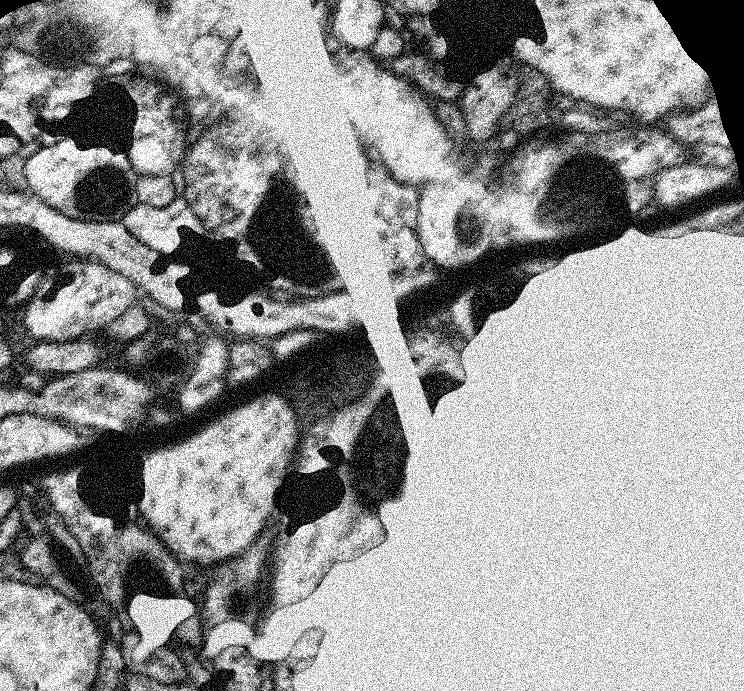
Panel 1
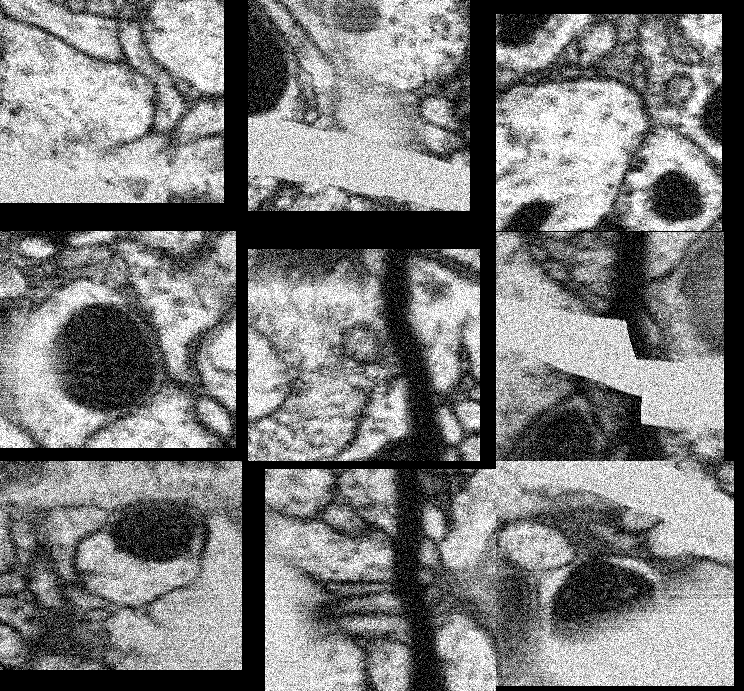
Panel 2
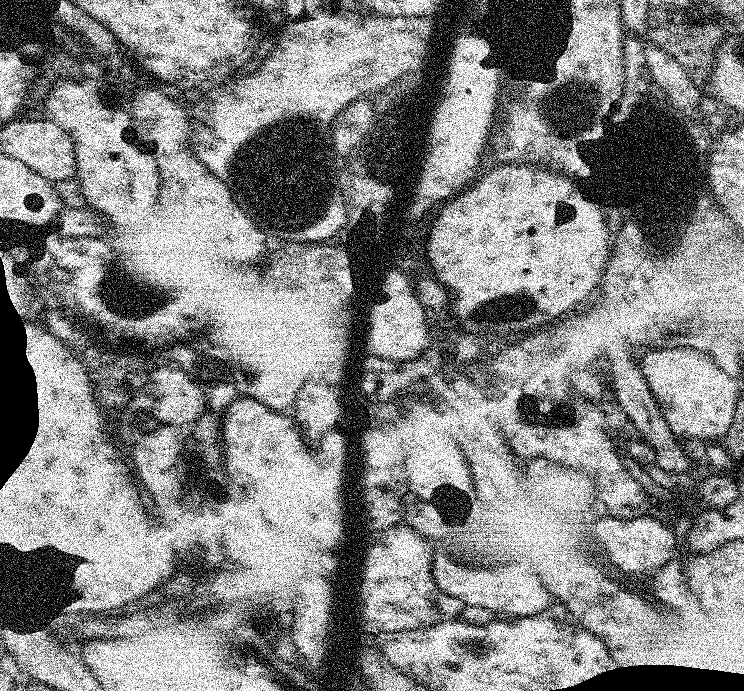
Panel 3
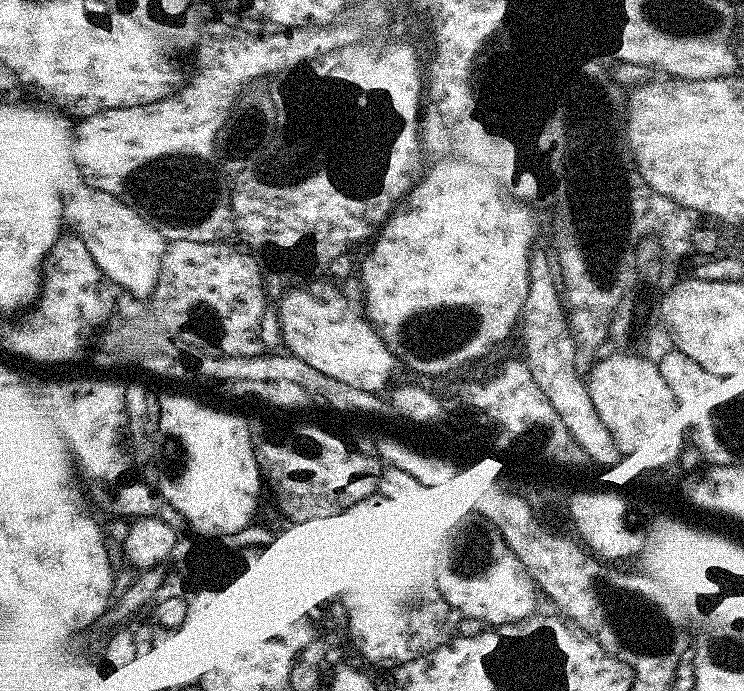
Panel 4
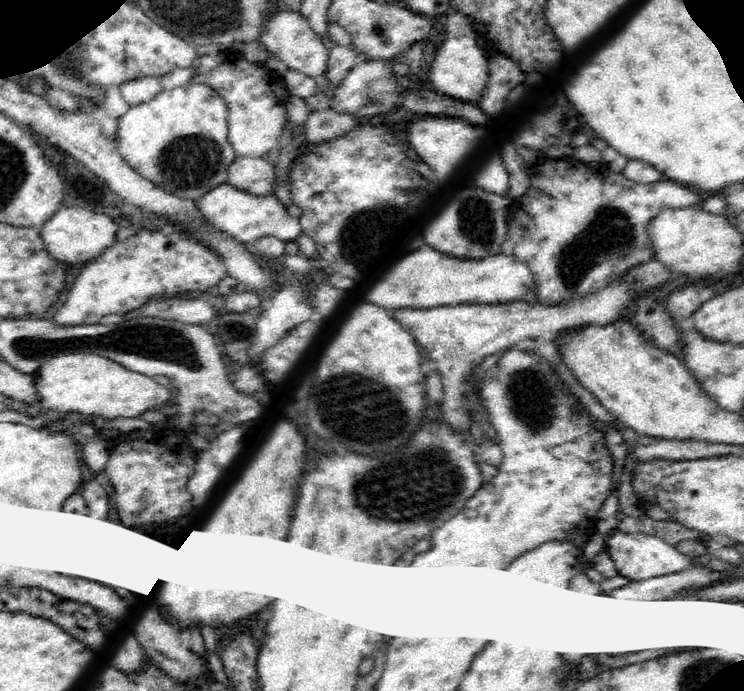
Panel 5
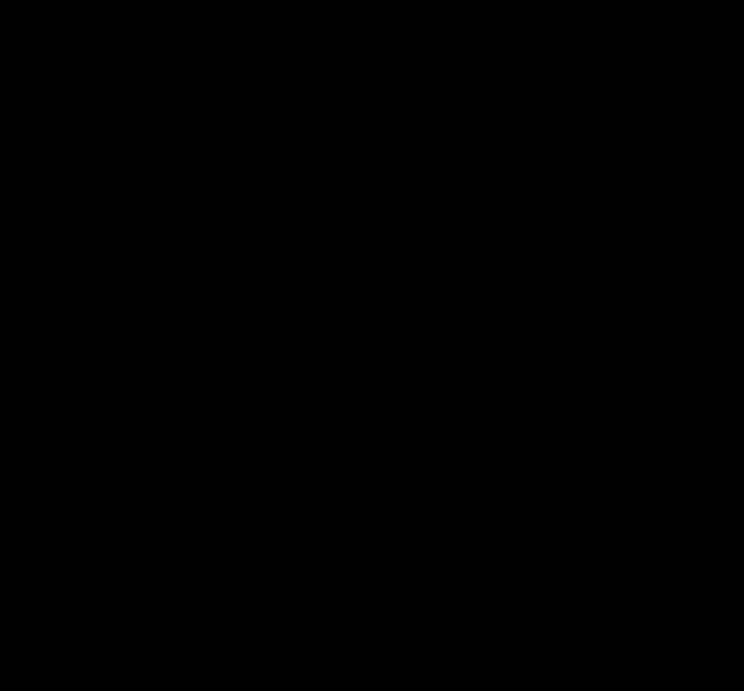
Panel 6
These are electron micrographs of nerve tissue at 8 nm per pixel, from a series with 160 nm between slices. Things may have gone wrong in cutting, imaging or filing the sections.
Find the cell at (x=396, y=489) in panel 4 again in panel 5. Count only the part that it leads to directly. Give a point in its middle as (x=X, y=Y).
(x=254, y=175)

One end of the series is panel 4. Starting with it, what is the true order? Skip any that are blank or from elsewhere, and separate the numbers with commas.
4, 3, 1, 5, 2

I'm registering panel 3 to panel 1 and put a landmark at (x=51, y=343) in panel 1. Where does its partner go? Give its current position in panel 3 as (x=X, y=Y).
(x=615, y=457)

